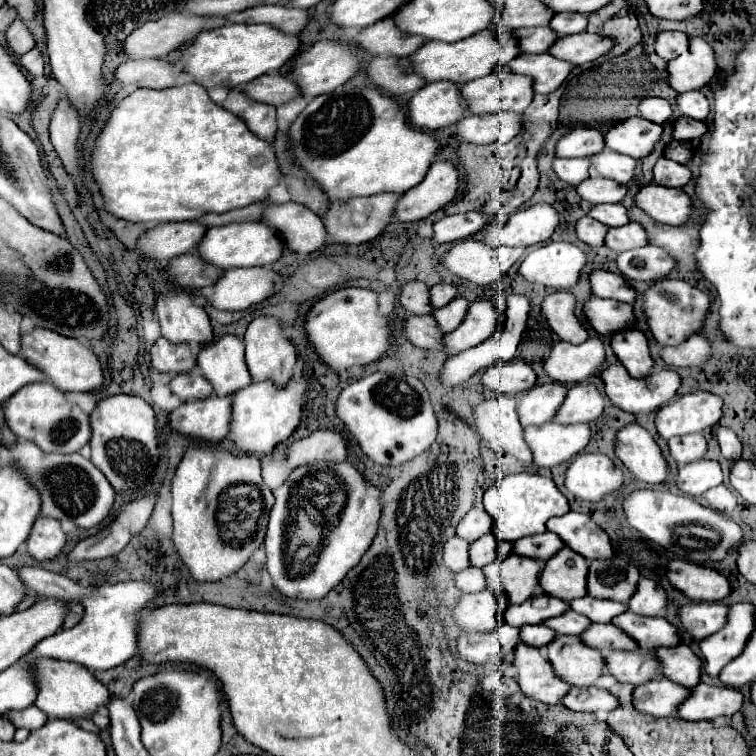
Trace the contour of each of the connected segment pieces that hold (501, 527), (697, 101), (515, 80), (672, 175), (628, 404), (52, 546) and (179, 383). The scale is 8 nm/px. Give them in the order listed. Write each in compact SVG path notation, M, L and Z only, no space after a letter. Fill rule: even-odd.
M517 473L507 475L499 479L495 485L491 485L483 495L483 507L491 515L495 527L493 533L501 541L517 541L521 537L537 535L547 531L545 523L551 517L561 517L569 511L569 503L563 497L563 493L555 487L553 479L533 475L533 473Z
M701 91L677 93L675 103L677 103L679 113L685 115L685 117L703 121L703 119L709 115L709 103L707 103L707 97L705 97Z
M509 71L489 73L485 77L479 77L461 85L461 95L469 115L493 115L493 113L505 113L505 111L523 113L533 99L533 81L527 75L515 75Z
M659 159L653 167L653 181L665 187L683 187L691 179L691 171L675 161Z
M615 363L615 365L605 367L603 373L601 373L601 381L603 381L603 385L605 385L605 395L611 399L611 403L617 405L619 409L627 411L627 413L633 413L633 415L651 413L651 411L657 411L659 407L667 405L667 403L675 397L677 389L679 389L679 385L681 385L679 375L677 375L675 371L671 371L671 369L653 371L653 373L649 373L647 377L635 379L635 377L631 377L631 375L625 371L625 367L623 367L621 363Z
M37 517L25 545L37 561L55 559L65 545L65 533L57 519Z
M197 371L175 375L171 379L171 383L169 383L169 389L183 403L191 401L191 399L205 399L205 397L209 397L213 393L211 383L207 383L207 379L203 379L203 375L199 375Z

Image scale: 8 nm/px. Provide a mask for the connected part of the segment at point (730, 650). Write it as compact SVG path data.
M751 603L729 605L729 619L725 627L701 639L699 657L703 659L703 669L709 677L715 679L719 671L741 653L741 647L745 647L755 627L753 609L755 607Z

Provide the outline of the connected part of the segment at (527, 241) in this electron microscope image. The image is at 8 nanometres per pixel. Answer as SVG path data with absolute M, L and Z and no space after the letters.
M533 205L513 213L503 223L489 223L485 243L489 247L533 247L551 237L559 215L551 205Z

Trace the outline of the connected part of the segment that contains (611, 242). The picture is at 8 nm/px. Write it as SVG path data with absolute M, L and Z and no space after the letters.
M627 223L615 229L609 229L605 235L605 245L611 251L623 253L629 249L637 249L637 247L645 247L647 245L647 235L645 229L639 227L639 223Z

